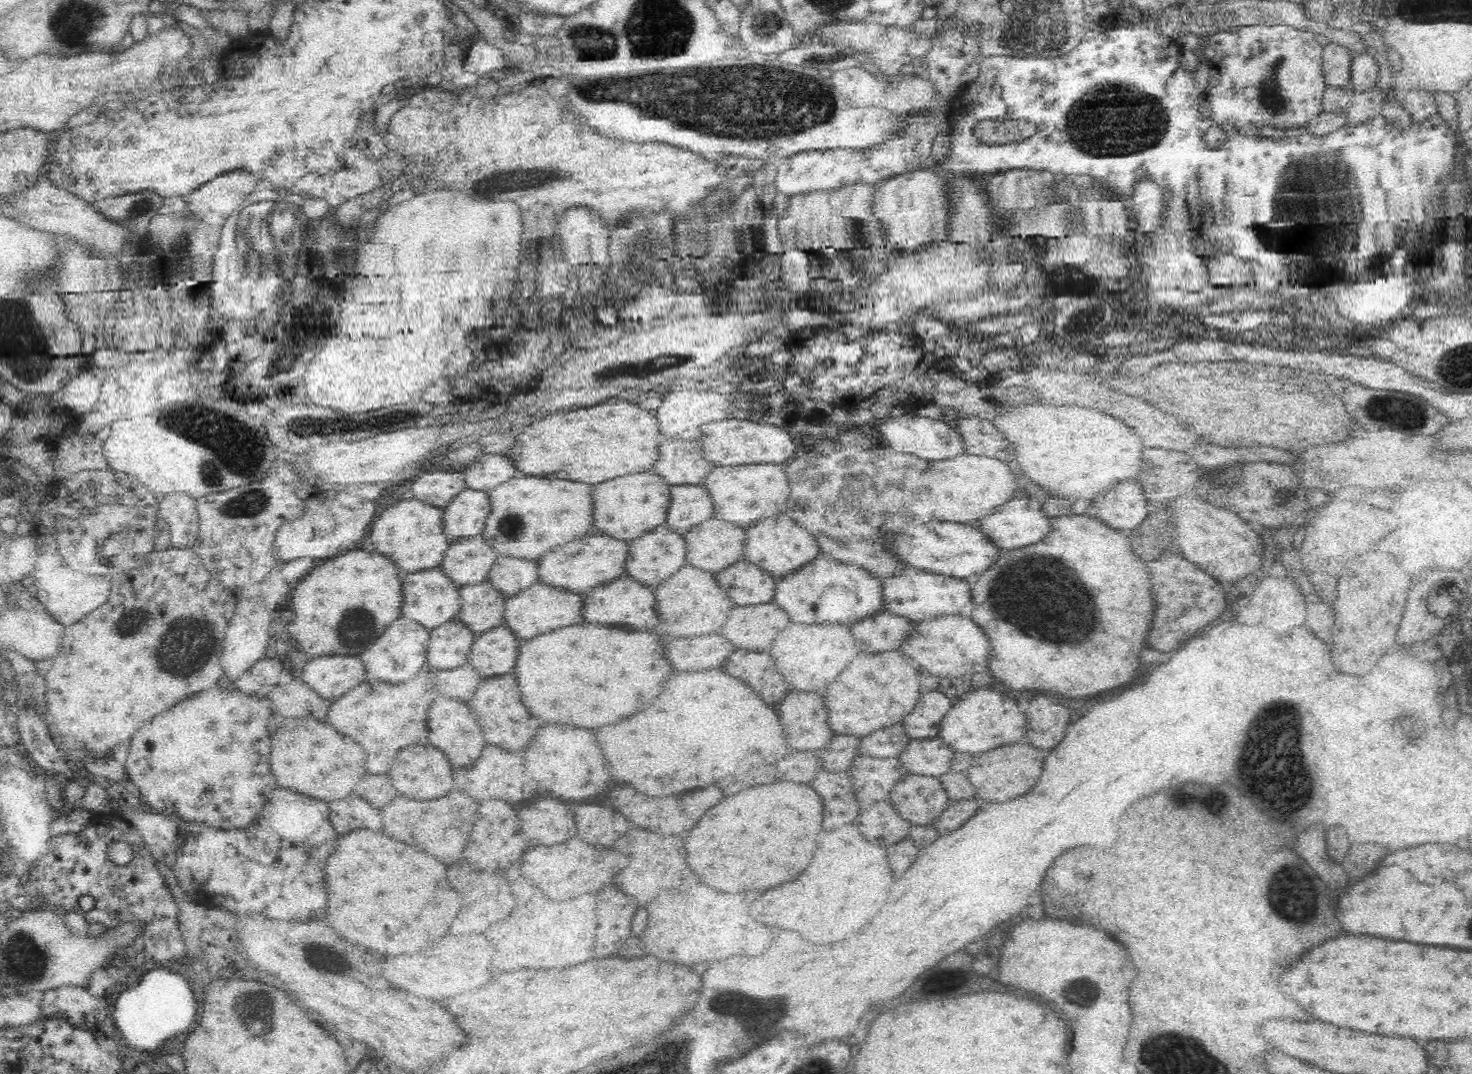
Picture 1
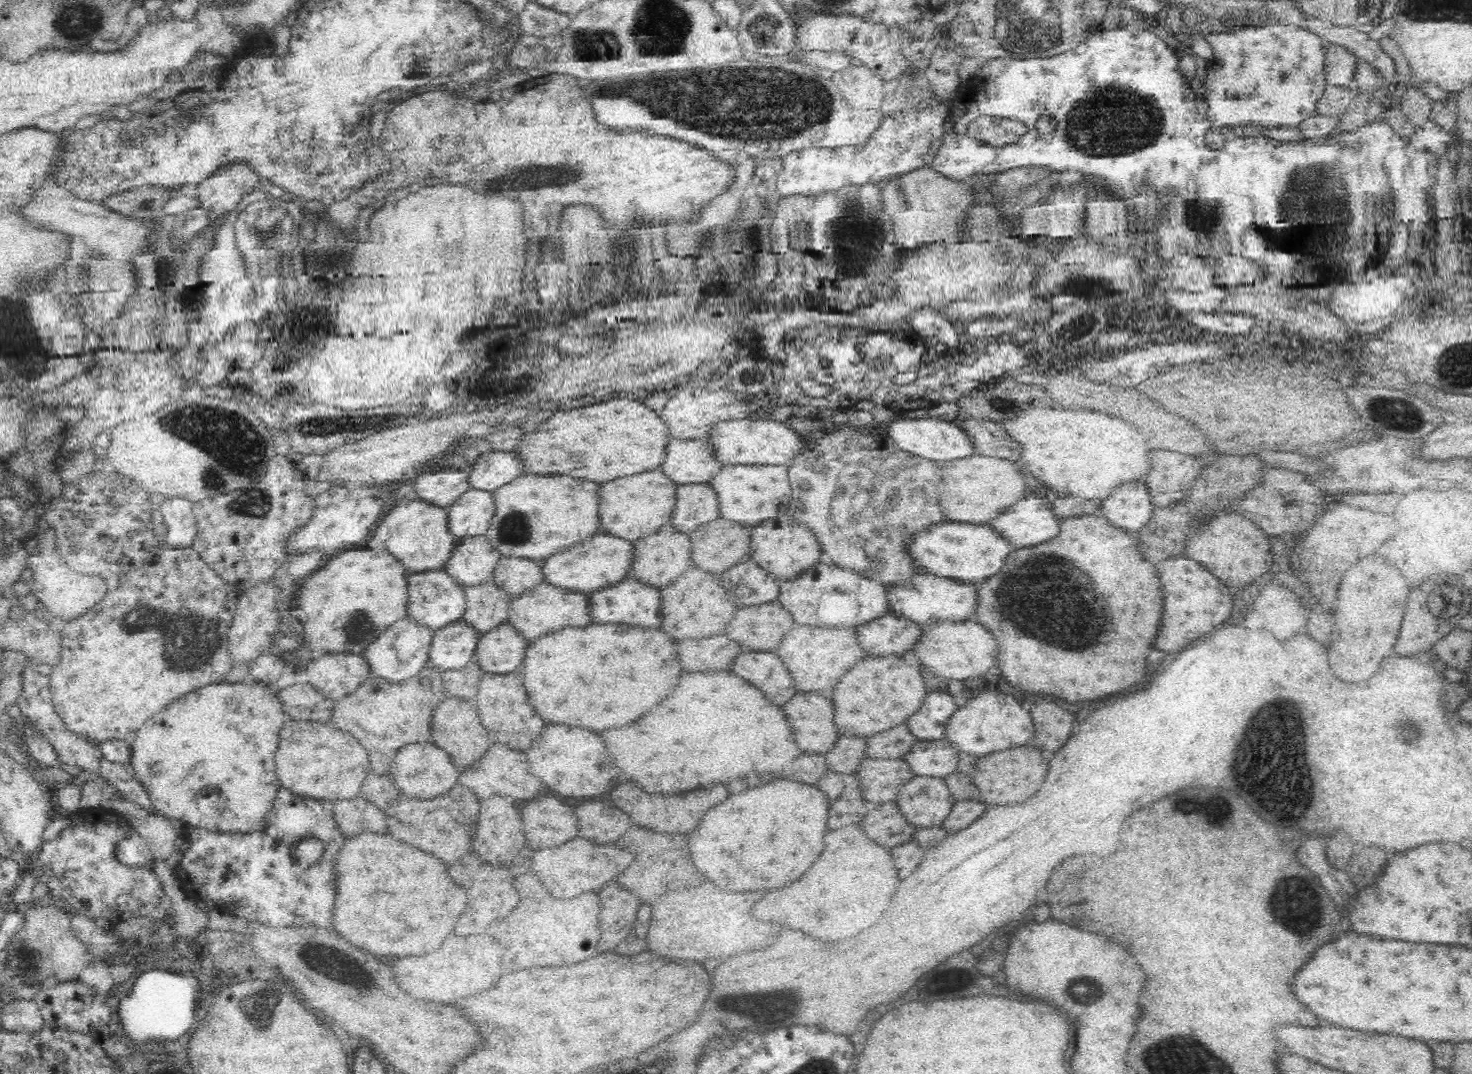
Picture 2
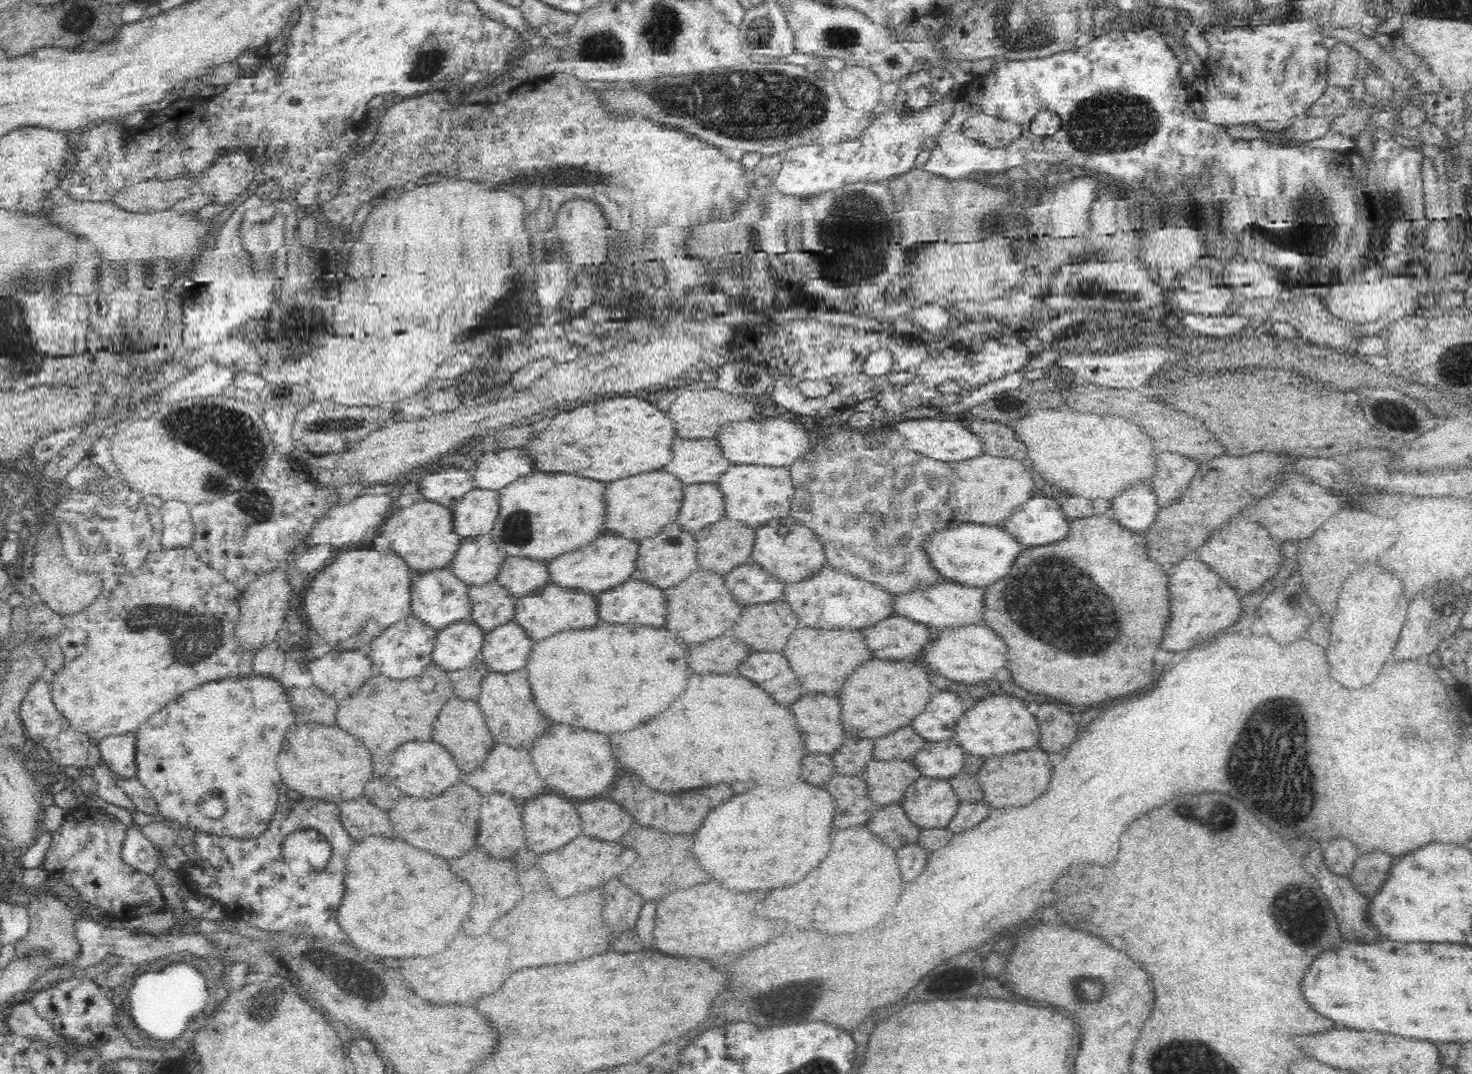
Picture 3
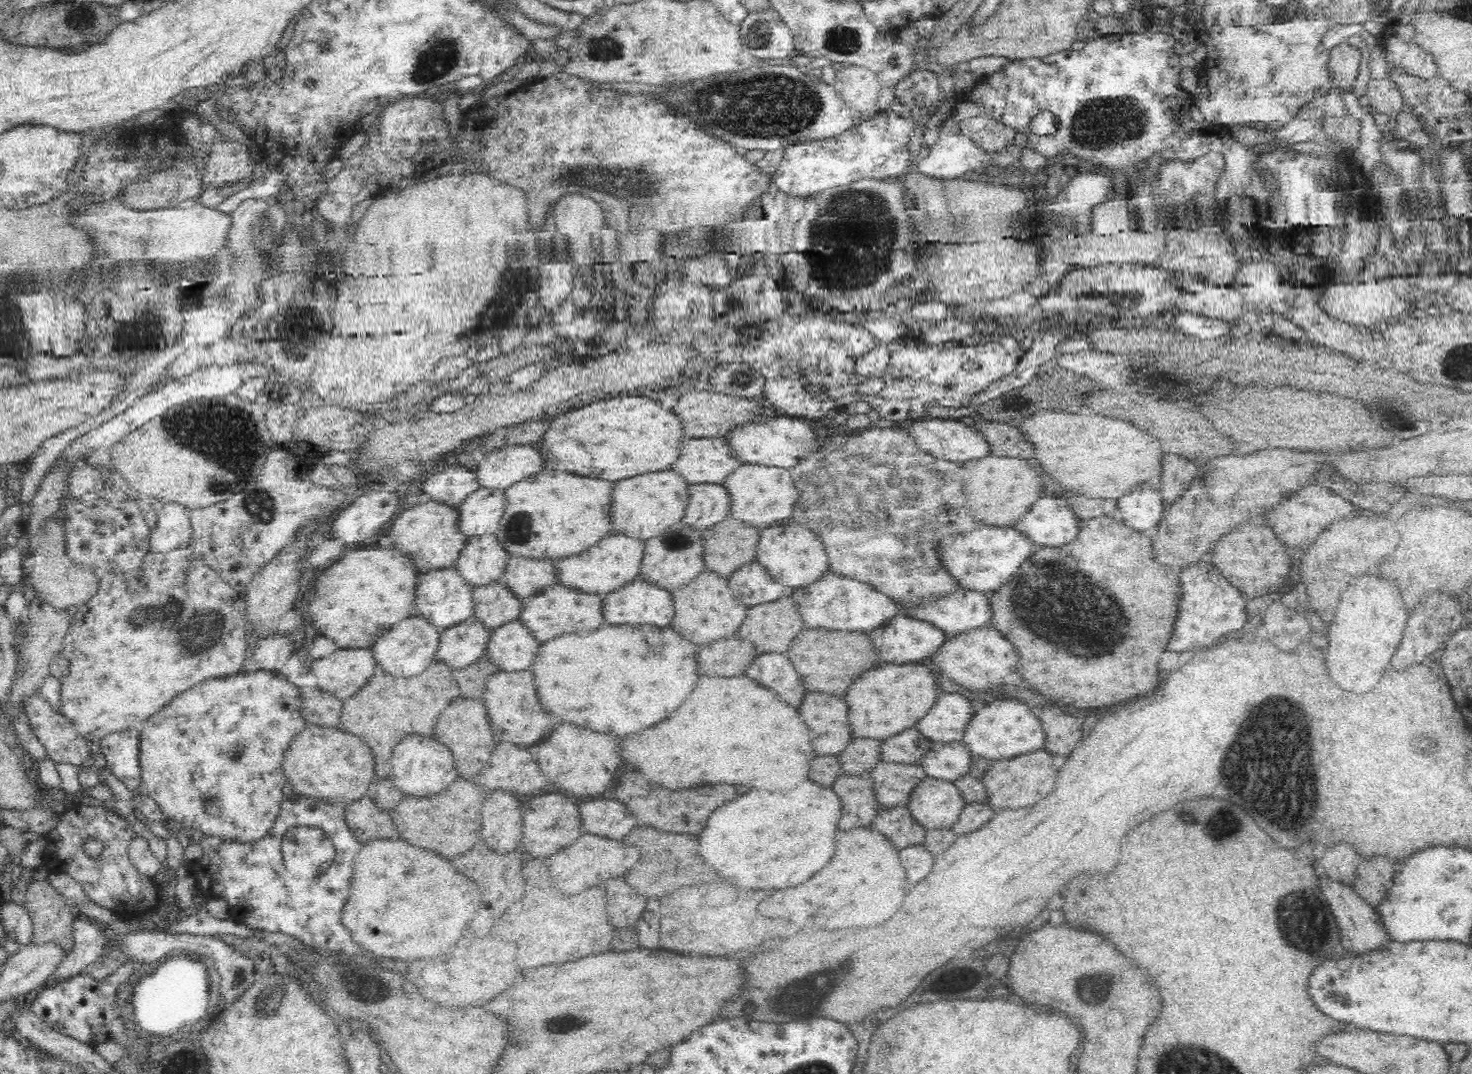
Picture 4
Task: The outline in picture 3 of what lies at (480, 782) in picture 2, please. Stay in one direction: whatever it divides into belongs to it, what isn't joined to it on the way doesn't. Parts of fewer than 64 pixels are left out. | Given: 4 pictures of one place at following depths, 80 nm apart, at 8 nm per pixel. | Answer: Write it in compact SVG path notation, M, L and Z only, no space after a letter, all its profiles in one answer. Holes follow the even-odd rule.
M496 744L490 750L486 762L480 768L476 768L476 772L464 774L462 782L474 786L482 796L502 792L502 794L514 796L514 798L528 798L528 796L540 792L540 788L542 788L542 782L540 782L538 774L534 772L534 766L530 762L530 754L526 750L516 750L516 748L510 748L506 744Z

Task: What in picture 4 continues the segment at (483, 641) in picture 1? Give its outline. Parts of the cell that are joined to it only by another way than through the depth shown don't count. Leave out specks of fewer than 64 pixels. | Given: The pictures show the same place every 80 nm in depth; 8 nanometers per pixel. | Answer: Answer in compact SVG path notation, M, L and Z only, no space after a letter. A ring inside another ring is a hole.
M518 618L491 631L485 652L498 671L510 672L526 670L536 648L538 642Z

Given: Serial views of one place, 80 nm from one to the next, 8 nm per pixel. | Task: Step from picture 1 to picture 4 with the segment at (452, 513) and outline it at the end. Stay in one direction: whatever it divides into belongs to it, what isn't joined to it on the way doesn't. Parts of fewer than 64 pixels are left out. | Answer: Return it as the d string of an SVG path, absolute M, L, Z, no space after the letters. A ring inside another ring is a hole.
M480 487L458 506L460 532L466 537L494 535L502 518L502 490Z

